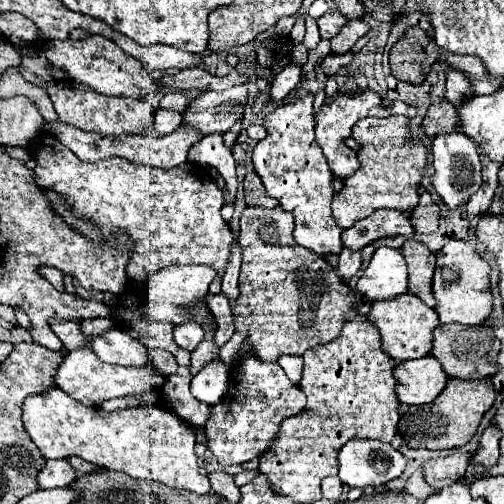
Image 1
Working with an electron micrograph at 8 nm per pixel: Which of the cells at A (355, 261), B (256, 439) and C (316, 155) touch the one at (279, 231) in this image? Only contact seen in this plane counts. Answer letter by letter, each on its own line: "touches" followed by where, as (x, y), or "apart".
A: touches (337, 276)
B: touches (260, 359)
C: touches (293, 232)

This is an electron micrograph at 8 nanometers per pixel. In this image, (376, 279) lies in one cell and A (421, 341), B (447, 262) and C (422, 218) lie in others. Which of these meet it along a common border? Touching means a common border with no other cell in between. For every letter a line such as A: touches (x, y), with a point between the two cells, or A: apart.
A: touches (390, 297)
B: apart
C: apart

